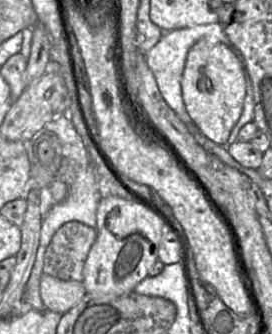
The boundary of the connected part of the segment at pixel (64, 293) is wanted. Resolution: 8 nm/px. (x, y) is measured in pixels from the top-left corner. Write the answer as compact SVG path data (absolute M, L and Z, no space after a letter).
M45 273L40 277L40 296L47 310L64 314L86 293L83 282L65 281Z

